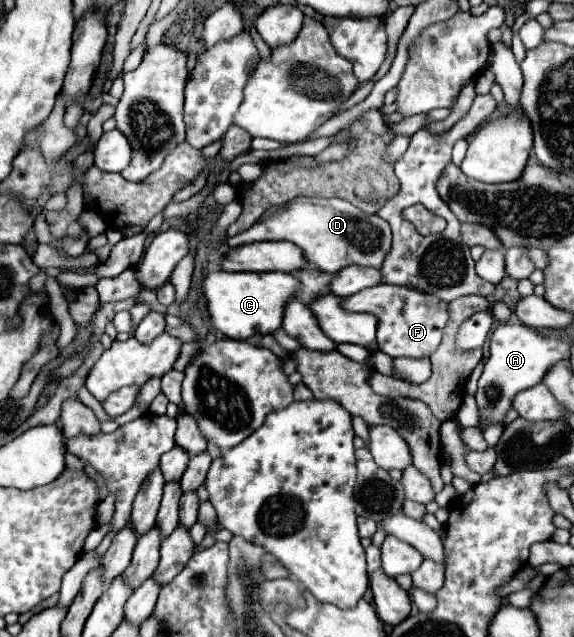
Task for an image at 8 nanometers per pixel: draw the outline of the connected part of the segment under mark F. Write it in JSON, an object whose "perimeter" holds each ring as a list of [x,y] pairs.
{"perimeter":[[[379,284],[379,286],[365,288],[357,294],[345,296],[339,302],[341,302],[343,310],[371,312],[379,318],[379,328],[377,328],[379,350],[393,356],[393,358],[431,356],[437,350],[437,346],[441,344],[443,328],[447,324],[447,304],[433,294],[417,292],[415,288]]]}

